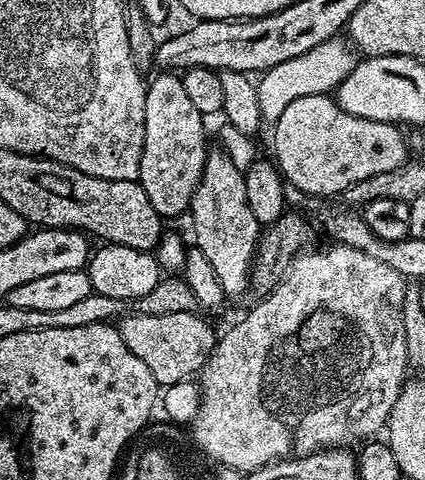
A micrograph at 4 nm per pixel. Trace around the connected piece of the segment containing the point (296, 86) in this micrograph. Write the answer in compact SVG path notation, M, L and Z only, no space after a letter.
M341 36L312 47L312 51L304 51L304 55L296 55L296 59L276 63L276 67L267 69L256 81L263 122L278 121L284 107L288 107L288 103L293 103L296 99L304 99L304 95L333 94L340 87L340 83L344 83L344 79L352 75L355 66L355 50L349 40Z

